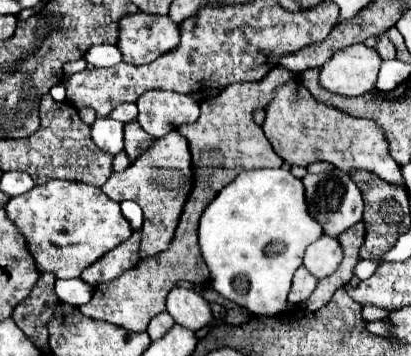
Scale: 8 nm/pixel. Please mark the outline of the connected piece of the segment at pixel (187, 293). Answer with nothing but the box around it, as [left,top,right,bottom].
[167,288,213,332]

